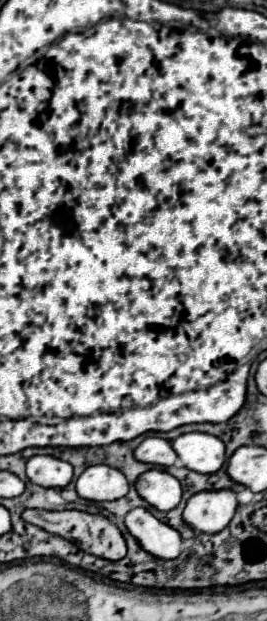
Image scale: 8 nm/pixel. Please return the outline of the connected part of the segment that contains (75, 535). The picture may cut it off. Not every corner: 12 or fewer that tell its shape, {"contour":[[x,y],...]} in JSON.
{"contour":[[25,509],[23,521],[81,551],[119,561],[117,525],[85,511]]}

